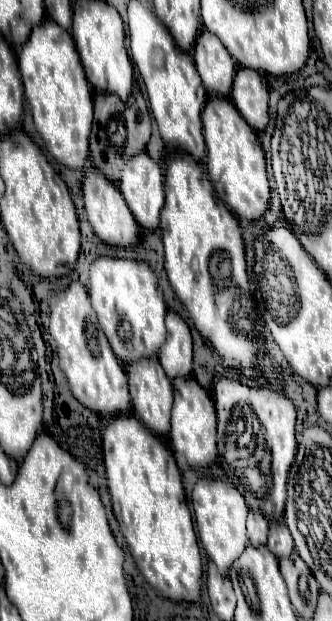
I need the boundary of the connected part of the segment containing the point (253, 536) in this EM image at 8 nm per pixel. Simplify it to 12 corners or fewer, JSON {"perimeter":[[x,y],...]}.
{"perimeter":[[260,510],[248,512],[248,538],[266,544],[268,518]]}

